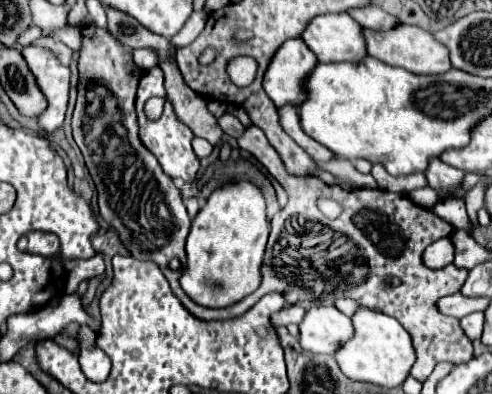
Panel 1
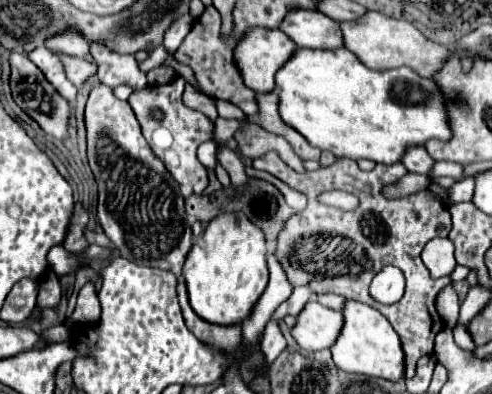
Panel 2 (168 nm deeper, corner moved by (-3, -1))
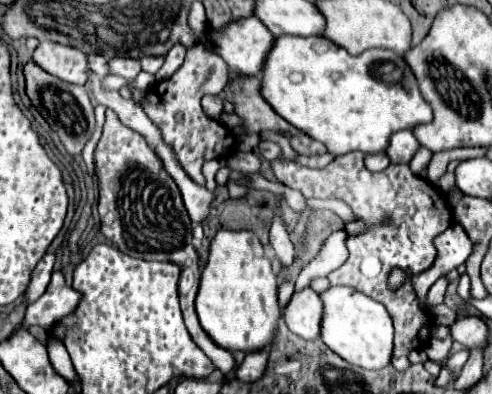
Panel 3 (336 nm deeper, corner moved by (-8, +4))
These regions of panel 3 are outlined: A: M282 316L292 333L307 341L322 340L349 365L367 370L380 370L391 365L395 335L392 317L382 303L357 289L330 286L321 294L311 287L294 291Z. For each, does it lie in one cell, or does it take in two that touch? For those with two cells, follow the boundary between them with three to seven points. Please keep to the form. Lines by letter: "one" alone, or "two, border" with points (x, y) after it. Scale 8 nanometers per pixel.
A: two, border (320, 294), (320, 300), (323, 303), (323, 314), (320, 319), (319, 338)

